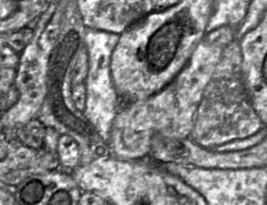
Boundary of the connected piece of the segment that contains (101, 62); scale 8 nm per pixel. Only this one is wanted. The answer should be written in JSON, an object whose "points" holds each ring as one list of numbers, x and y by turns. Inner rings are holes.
{"points":[[87,29,85,47,88,54,88,72,84,80,86,101,83,115,94,126,100,137,108,144,113,120,124,106,113,86,110,73,110,59,119,36,116,33]]}

